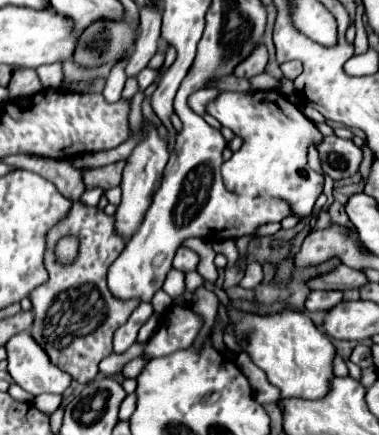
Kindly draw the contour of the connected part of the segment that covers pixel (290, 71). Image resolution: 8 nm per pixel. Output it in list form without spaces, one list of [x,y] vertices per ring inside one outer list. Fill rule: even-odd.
[[[297,60],[285,62],[285,64],[281,64],[281,70],[283,70],[283,76],[285,76],[285,78],[295,80],[295,78],[301,74],[301,62],[297,62]]]

